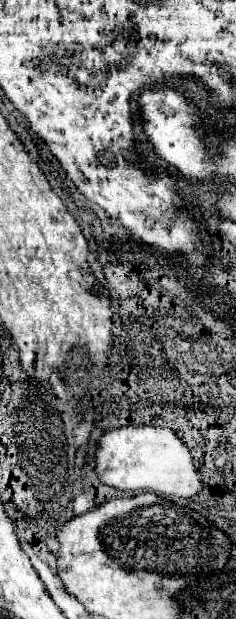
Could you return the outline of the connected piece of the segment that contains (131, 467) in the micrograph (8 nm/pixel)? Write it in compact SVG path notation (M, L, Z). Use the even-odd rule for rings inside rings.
M121 427L105 431L97 441L95 473L103 485L119 491L149 491L157 495L193 497L201 491L201 475L191 461L191 453L173 431L163 427Z

